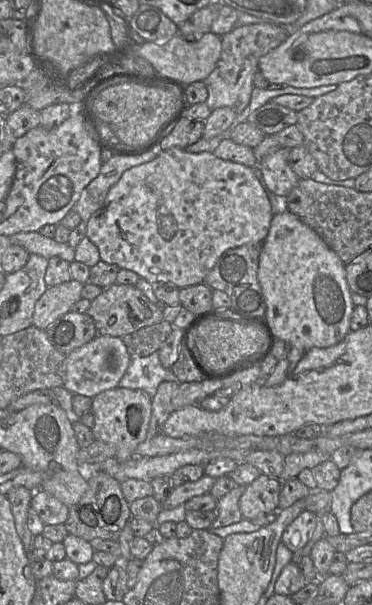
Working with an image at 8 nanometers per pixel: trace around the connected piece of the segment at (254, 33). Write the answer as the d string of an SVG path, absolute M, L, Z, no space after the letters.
M271 22L243 25L221 36L221 56L210 75L203 81L208 91L206 105L210 110L229 107L237 114L249 104L254 88L253 77L258 71L259 59L278 47L289 36L285 26Z

